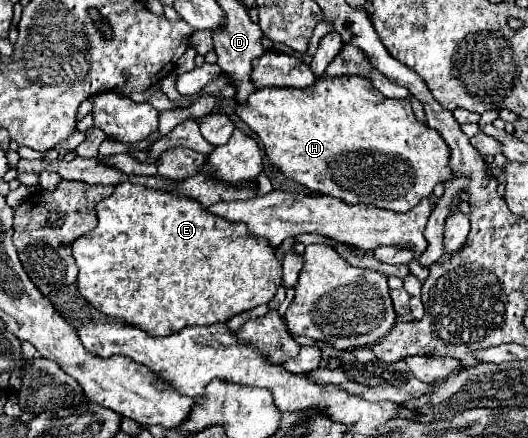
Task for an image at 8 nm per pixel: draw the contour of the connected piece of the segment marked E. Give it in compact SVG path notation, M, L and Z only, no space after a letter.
M121 182L109 198L97 204L97 218L97 228L73 242L73 256L79 266L79 292L105 316L139 326L149 334L169 336L185 326L227 322L239 312L267 304L283 284L281 262L269 242L253 238L243 222L229 222L211 214L193 198Z

